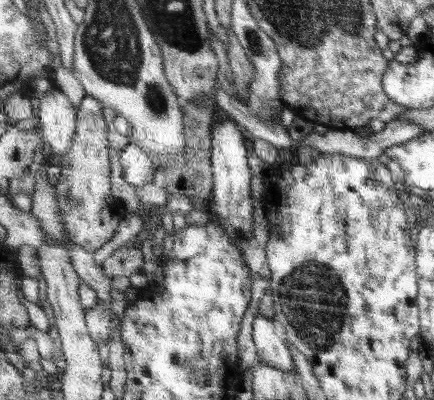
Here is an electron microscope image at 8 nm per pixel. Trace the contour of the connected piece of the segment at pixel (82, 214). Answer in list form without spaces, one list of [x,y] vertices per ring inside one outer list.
[[[87,94],[77,110],[77,117],[75,145],[60,160],[63,172],[55,186],[60,215],[64,227],[69,230],[68,239],[95,254],[113,241],[119,221],[125,218],[127,210],[117,197],[113,197],[113,183],[111,183],[113,171],[109,155],[111,148],[109,134],[113,126],[105,117],[105,105],[99,99]]]

